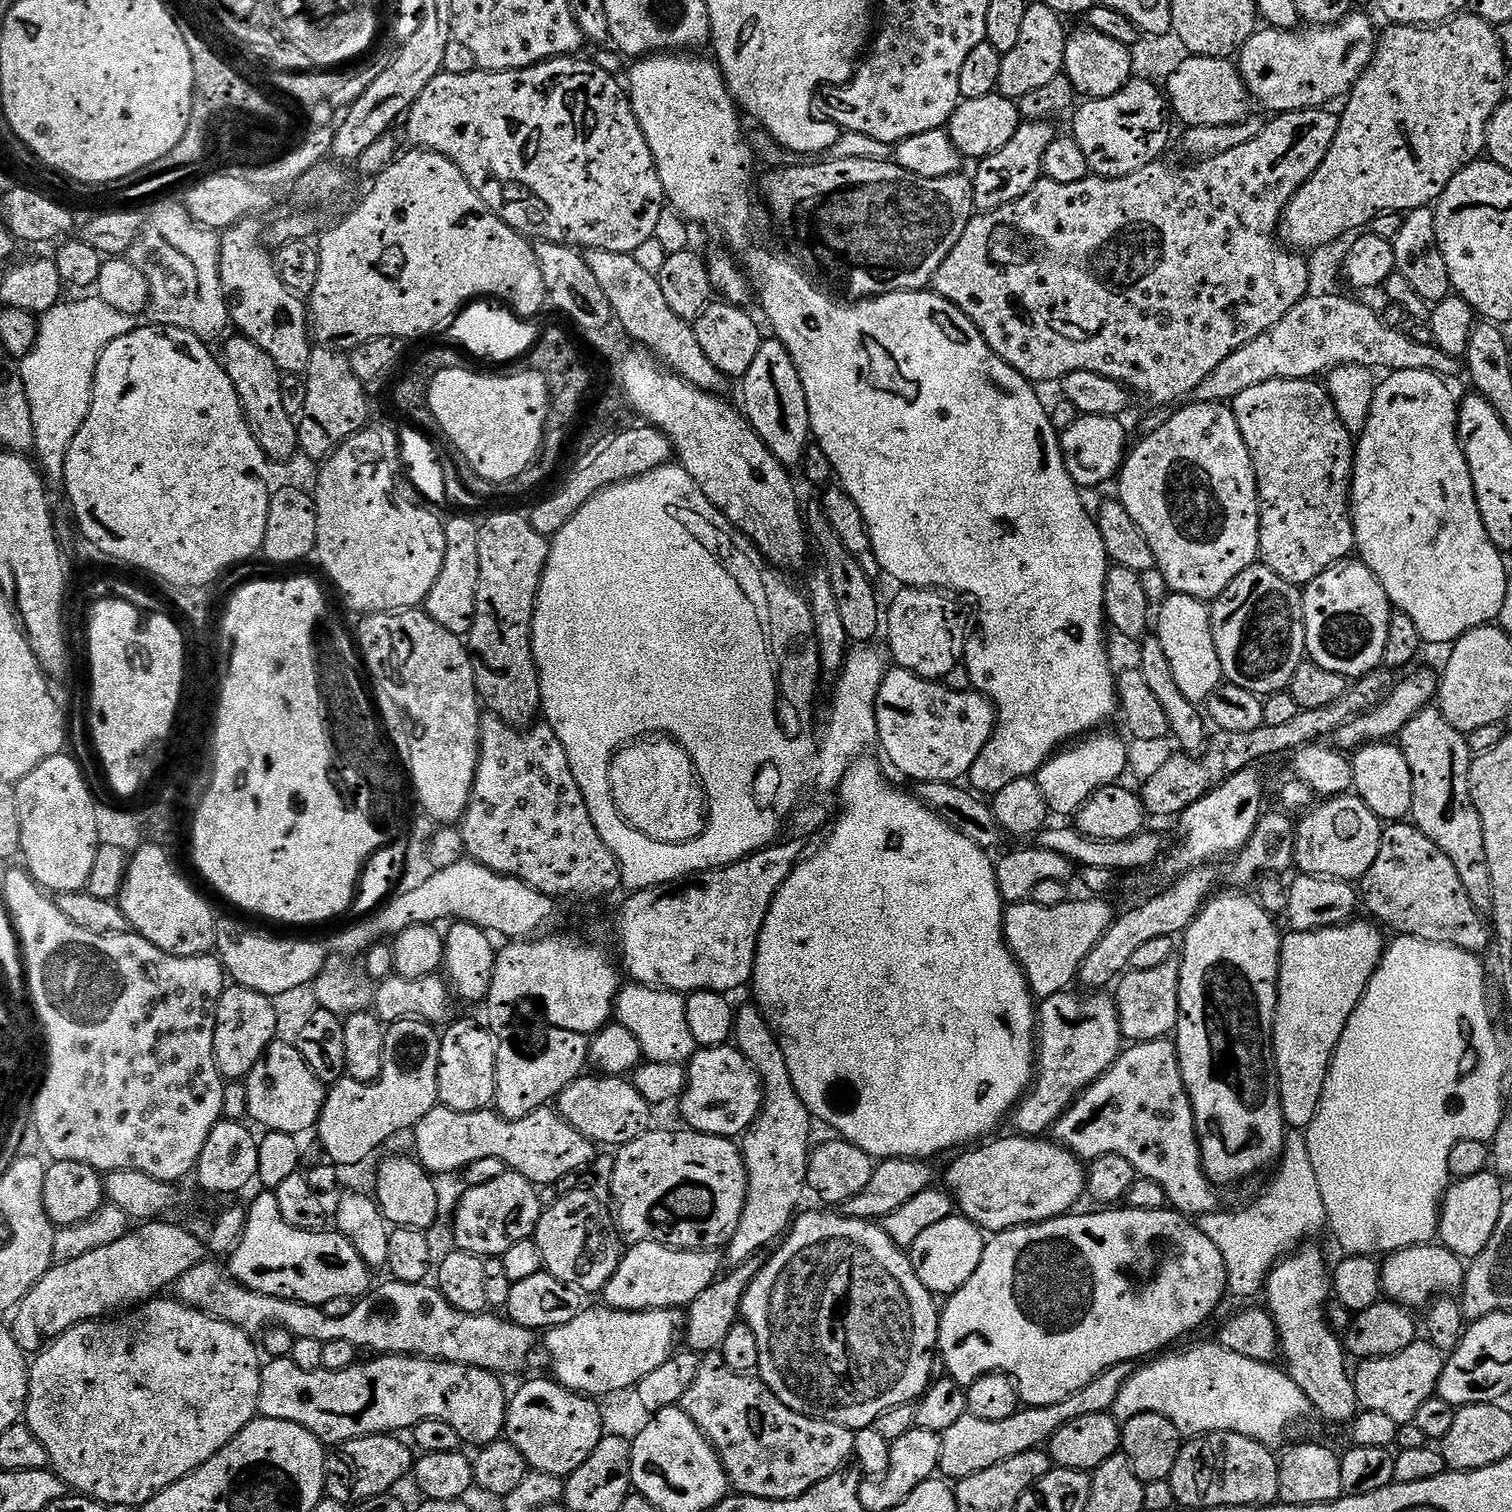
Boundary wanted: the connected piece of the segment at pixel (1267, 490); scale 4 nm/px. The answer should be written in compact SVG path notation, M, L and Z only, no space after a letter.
M1312 378L1262 381L1242 390L1230 404L1256 471L1256 490L1260 493L1258 556L1270 570L1285 578L1306 571L1312 560L1330 555L1343 540L1349 550L1356 546L1356 536L1349 530L1354 436L1338 416L1329 389L1315 383Z

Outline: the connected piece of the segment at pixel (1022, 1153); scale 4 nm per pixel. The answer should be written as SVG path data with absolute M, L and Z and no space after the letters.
M1013 1135L1004 1136L1001 1140L989 1139L984 1142L989 1144L981 1143L976 1146L981 1148L961 1151L961 1156L948 1168L946 1188L951 1193L955 1207L966 1219L973 1220L984 1230L1003 1230L1014 1228L1018 1224L1035 1224L1051 1220L1053 1216L1063 1216L1077 1207L1075 1204L1079 1202L1080 1195L1084 1196L1086 1192L1085 1165L1071 1148L1055 1139L1052 1141L1035 1135Z

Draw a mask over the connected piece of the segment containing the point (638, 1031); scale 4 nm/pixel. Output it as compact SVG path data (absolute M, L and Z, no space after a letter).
M635 982L621 987L614 1005L614 1016L621 1026L630 1030L638 1042L641 1053L648 1060L667 1064L687 1065L698 1050L694 1034L690 1034L690 1022L686 1022L685 997L679 992L670 992Z

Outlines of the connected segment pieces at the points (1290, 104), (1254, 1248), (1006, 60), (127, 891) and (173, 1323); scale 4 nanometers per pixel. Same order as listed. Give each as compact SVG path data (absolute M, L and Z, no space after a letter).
M1359 10L1331 26L1313 27L1312 40L1296 32L1268 28L1252 33L1239 49L1238 67L1253 101L1261 100L1273 113L1297 112L1303 108L1324 108L1331 100L1347 97L1360 73L1372 63L1378 43L1378 28Z
M1290 1128L1285 1131L1283 1150L1275 1168L1276 1172L1268 1186L1250 1206L1236 1212L1214 1211L1216 1221L1215 1224L1212 1224L1210 1239L1218 1246L1223 1260L1226 1262L1229 1293L1242 1297L1242 1300L1253 1299L1259 1291L1261 1293L1267 1275L1275 1267L1275 1264L1284 1255L1295 1249L1302 1242L1300 1241L1302 1238L1327 1225L1325 1203L1322 1202L1316 1173L1310 1162L1305 1133L1301 1129Z
M1031 3L1023 18L1017 45L1003 53L1000 61L997 89L1008 99L1019 100L1028 93L1041 89L1064 69L1065 46L1068 32L1064 30L1063 17L1053 5Z
M147 843L140 846L133 853L134 858L132 856L127 861L124 883L118 893L119 910L127 927L158 950L170 956L207 956L216 946L217 913L212 913L211 906L176 873L176 868L164 849L166 848L159 843Z
M156 1298L145 1303L139 1311L132 1314L137 1314L137 1316L132 1316L129 1320L112 1318L107 1322L74 1325L70 1331L72 1345L68 1348L69 1354L72 1355L72 1369L68 1369L64 1364L58 1365L56 1384L48 1384L48 1360L44 1354L37 1355L30 1364L28 1407L26 1409L26 1423L29 1431L44 1447L51 1471L55 1472L69 1489L105 1506L117 1504L120 1508L137 1507L136 1509L139 1509L141 1506L149 1504L162 1490L176 1484L183 1476L189 1476L194 1469L201 1468L210 1458L217 1456L250 1421L257 1419L258 1416L262 1356L258 1348L258 1353L256 1353L256 1348L252 1345L253 1337L226 1321L216 1320L175 1299L172 1299L173 1301L162 1299L164 1298Z

